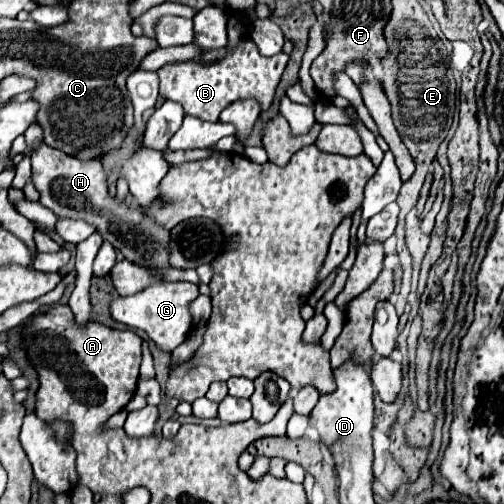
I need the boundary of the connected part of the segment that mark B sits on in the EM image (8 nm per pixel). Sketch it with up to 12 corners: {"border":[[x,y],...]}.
{"border":[[231,10],[227,54],[171,62],[159,96],[189,116],[255,98],[271,108],[289,54],[261,56],[243,12]]}

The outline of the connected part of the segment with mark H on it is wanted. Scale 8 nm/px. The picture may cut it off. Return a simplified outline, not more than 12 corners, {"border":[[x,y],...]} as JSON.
{"border":[[39,142],[39,202],[127,260],[167,266],[169,230],[107,194],[99,160]]}

